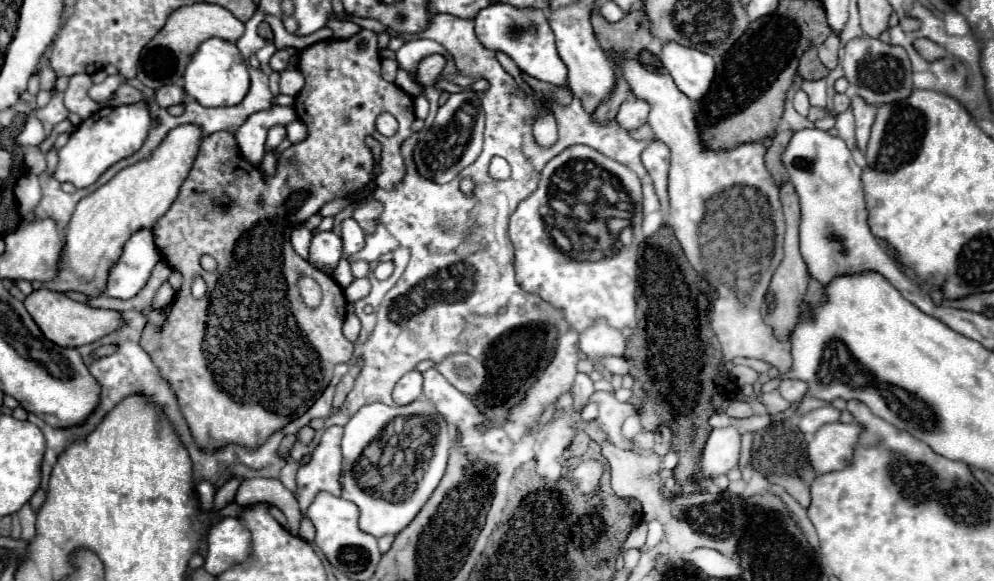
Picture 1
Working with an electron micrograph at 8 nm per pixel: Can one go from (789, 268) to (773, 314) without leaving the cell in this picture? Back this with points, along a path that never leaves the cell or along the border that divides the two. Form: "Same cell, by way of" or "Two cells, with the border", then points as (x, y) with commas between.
Same cell, by way of (776, 314)

